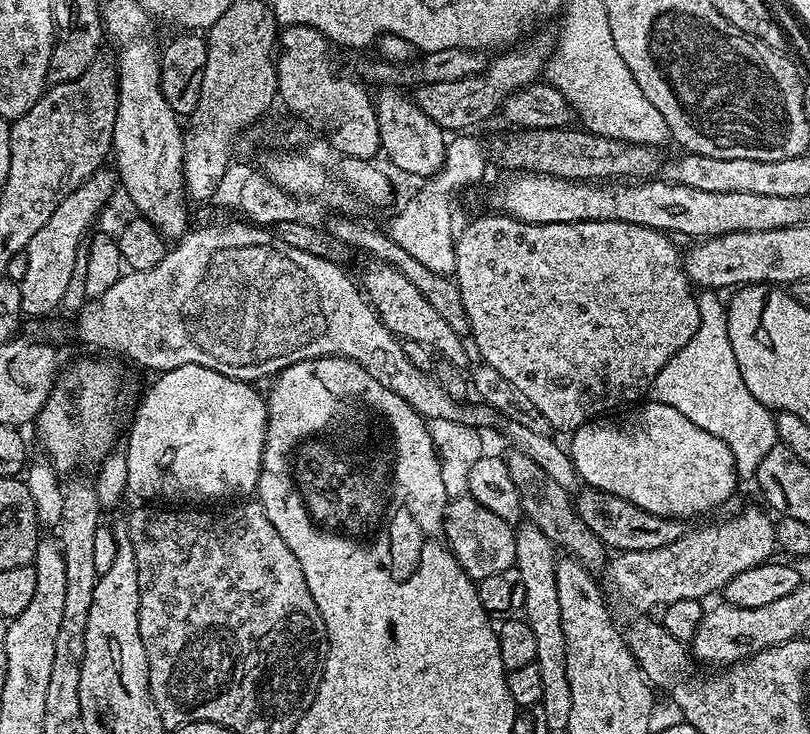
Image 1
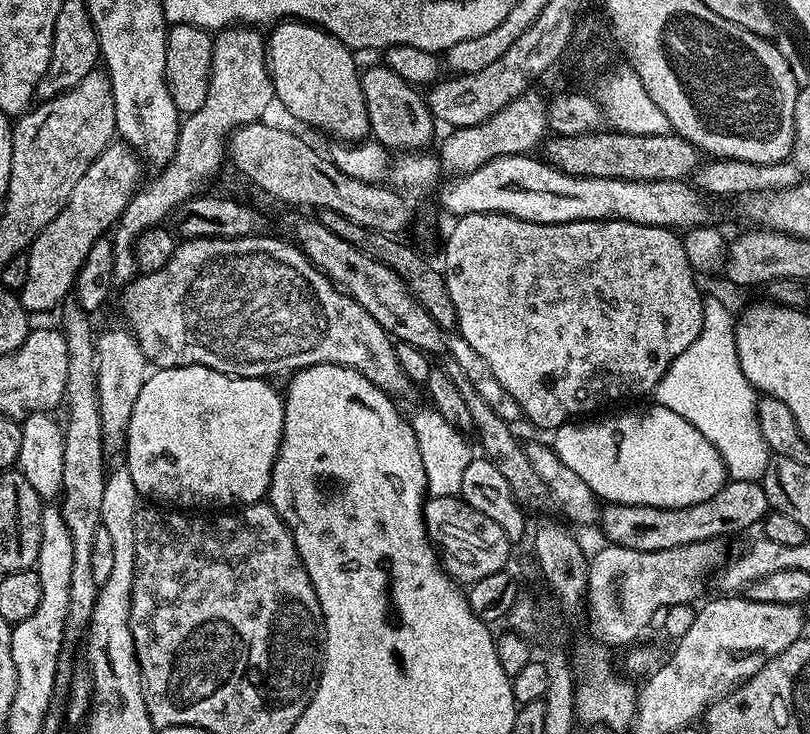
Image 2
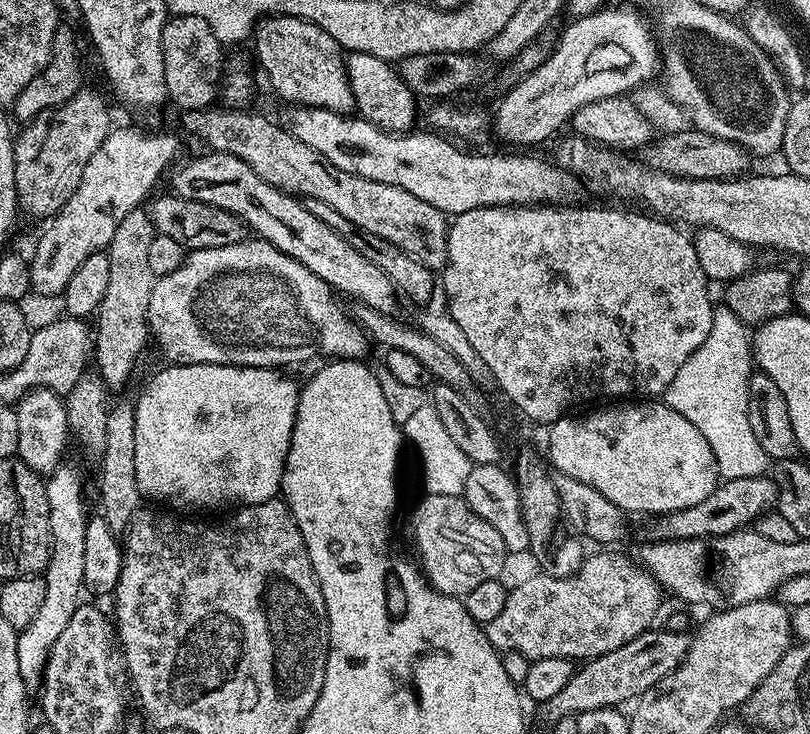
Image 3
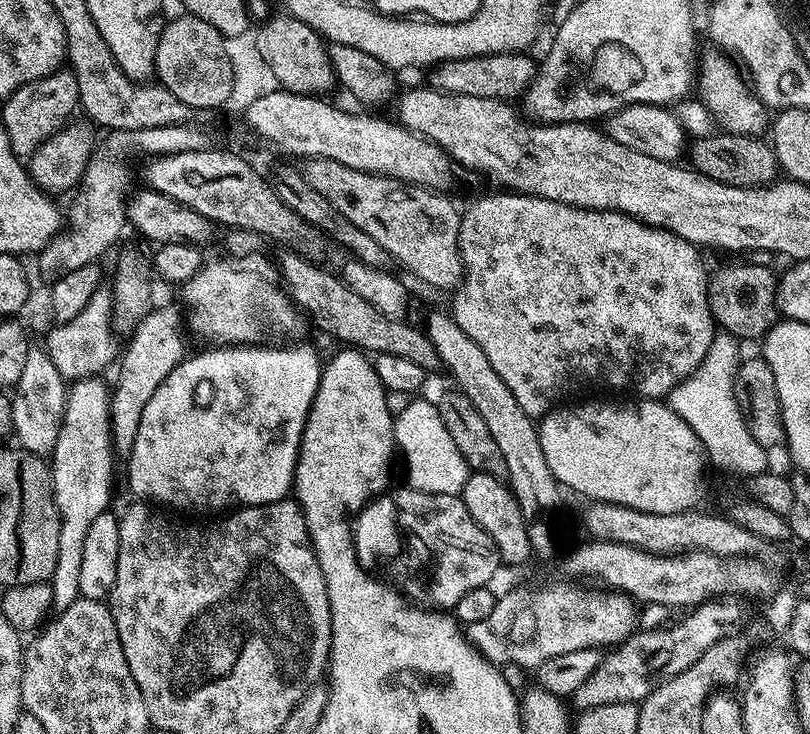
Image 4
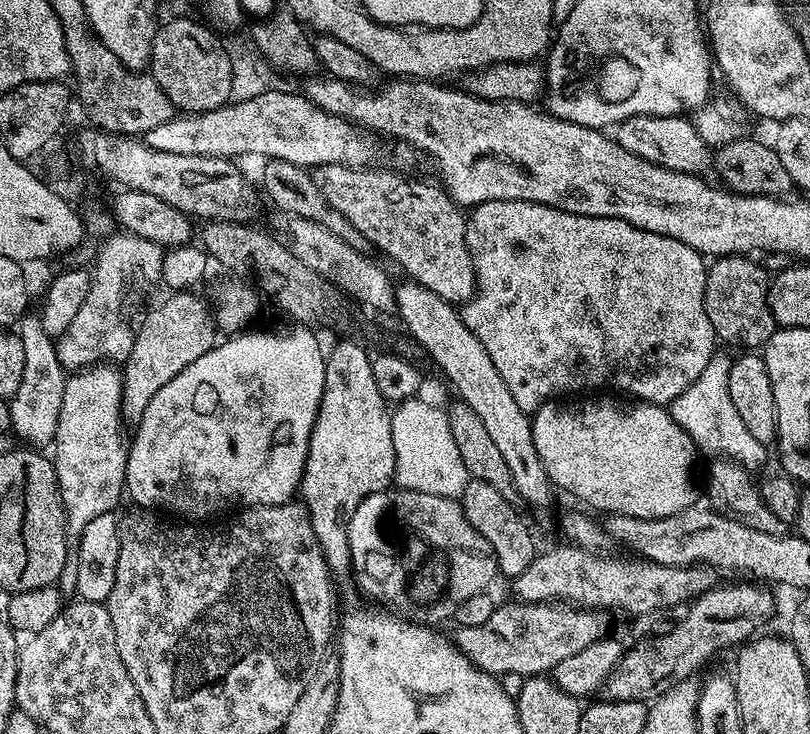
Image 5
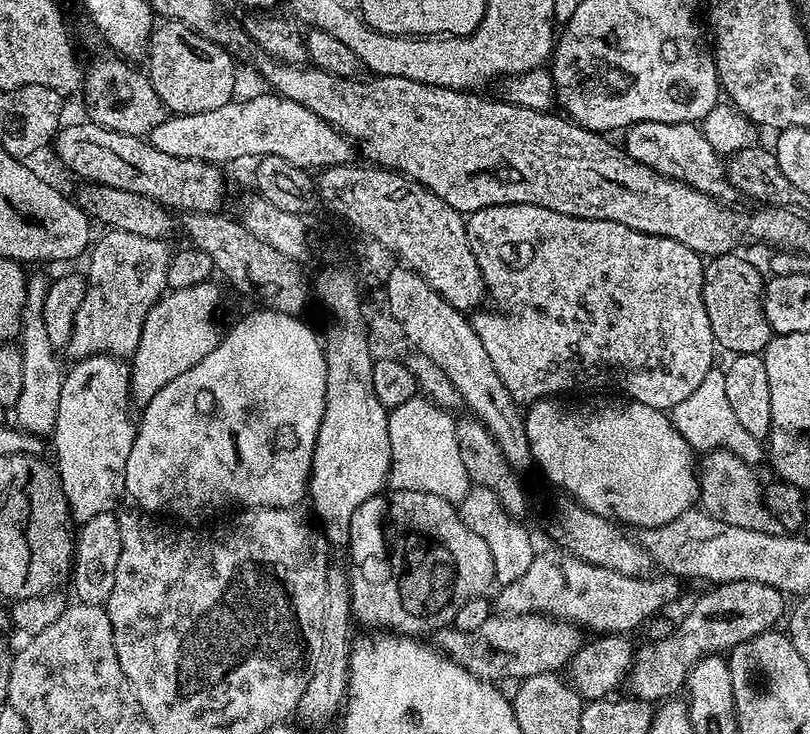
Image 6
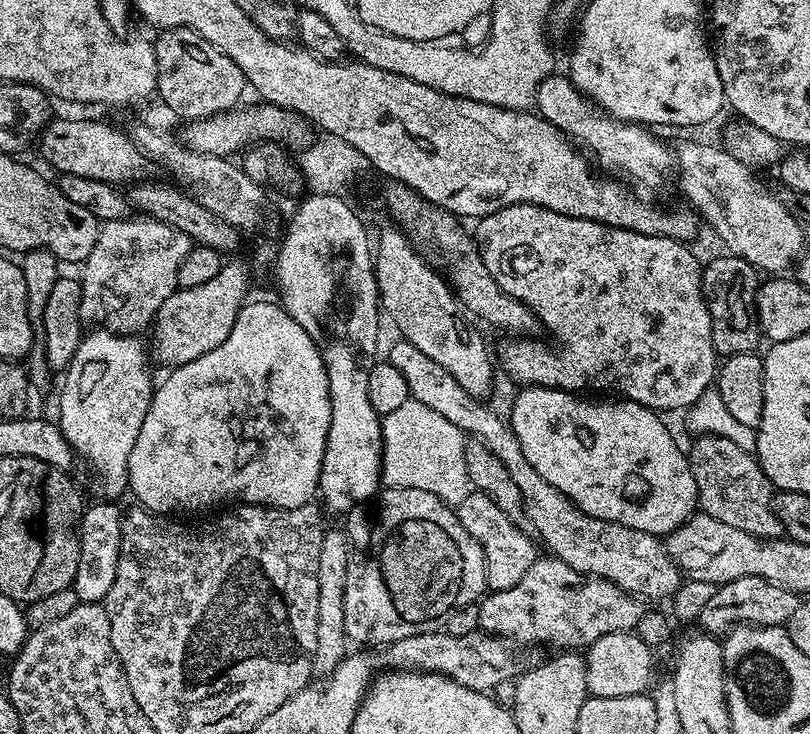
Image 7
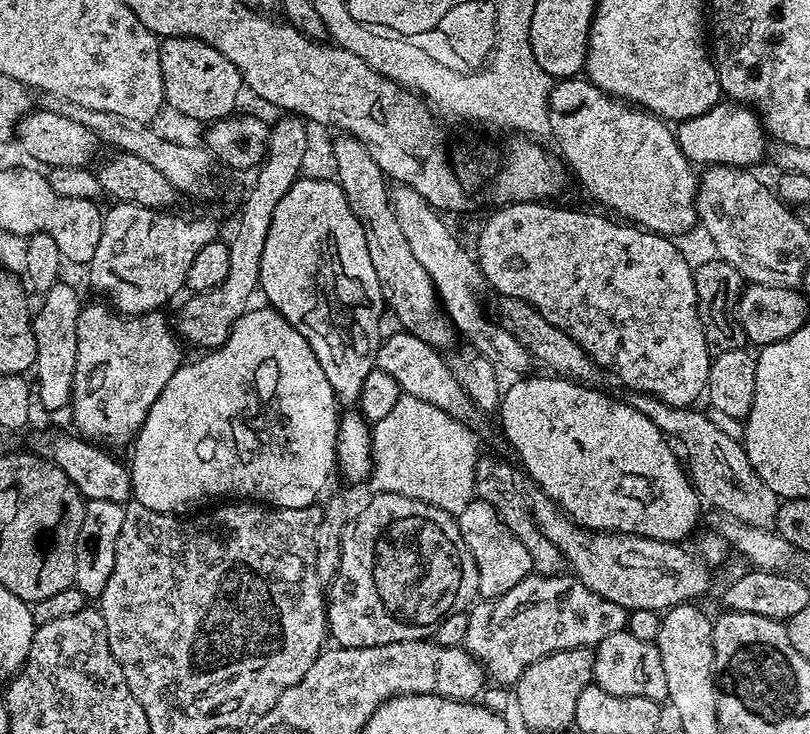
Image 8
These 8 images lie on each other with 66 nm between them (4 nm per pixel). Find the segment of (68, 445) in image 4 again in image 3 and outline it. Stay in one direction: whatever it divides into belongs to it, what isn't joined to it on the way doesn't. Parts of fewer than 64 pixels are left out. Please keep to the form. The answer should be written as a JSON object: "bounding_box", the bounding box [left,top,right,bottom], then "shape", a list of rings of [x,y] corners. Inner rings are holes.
{"bounding_box":[16,466,90,690],"shape":[[[60,466],[46,482],[46,498],[48,499],[48,538],[50,547],[48,550],[48,564],[42,573],[46,582],[46,599],[38,610],[38,615],[30,626],[19,629],[16,645],[18,646],[18,670],[22,674],[24,687],[29,690],[39,689],[40,681],[44,675],[44,667],[48,661],[48,651],[52,644],[58,642],[58,634],[66,630],[66,622],[70,622],[74,610],[82,603],[82,569],[84,569],[84,539],[86,539],[86,526],[90,519],[90,511],[84,505],[84,484],[80,481],[80,472],[76,468]]]}

